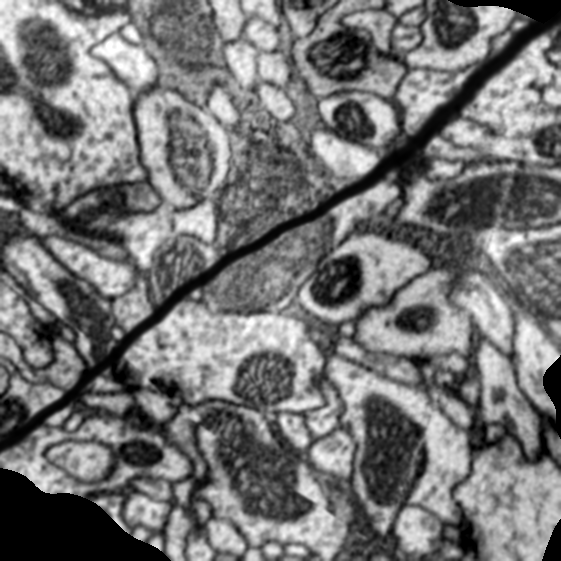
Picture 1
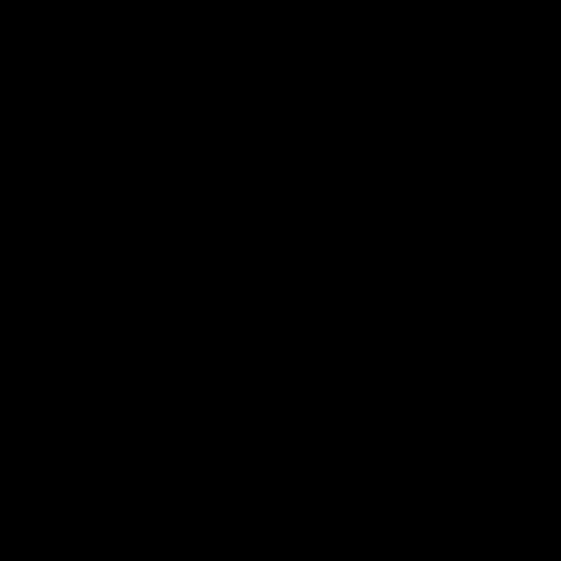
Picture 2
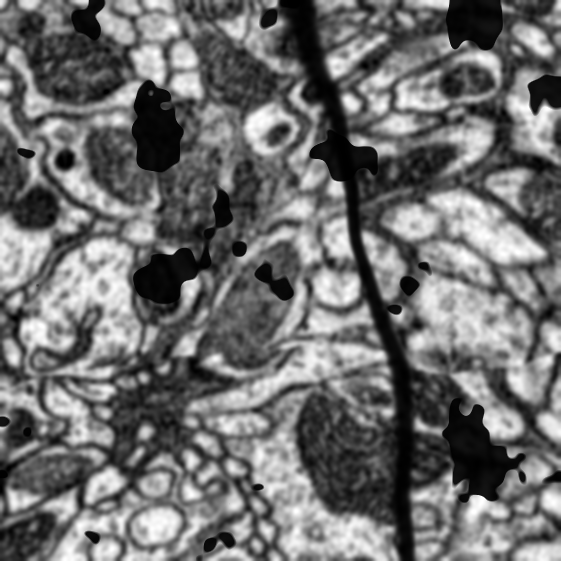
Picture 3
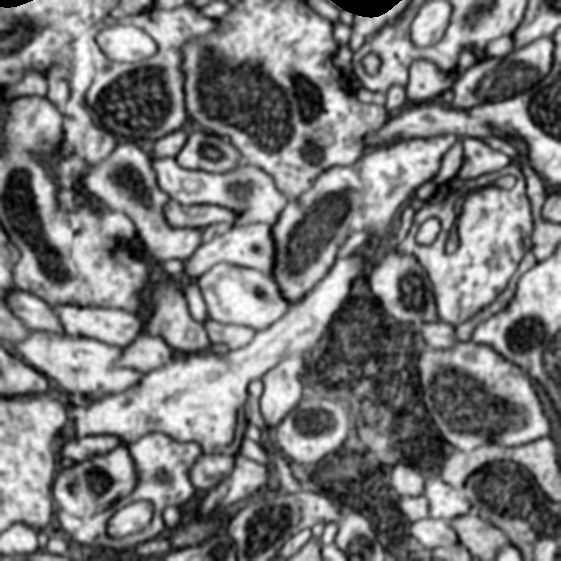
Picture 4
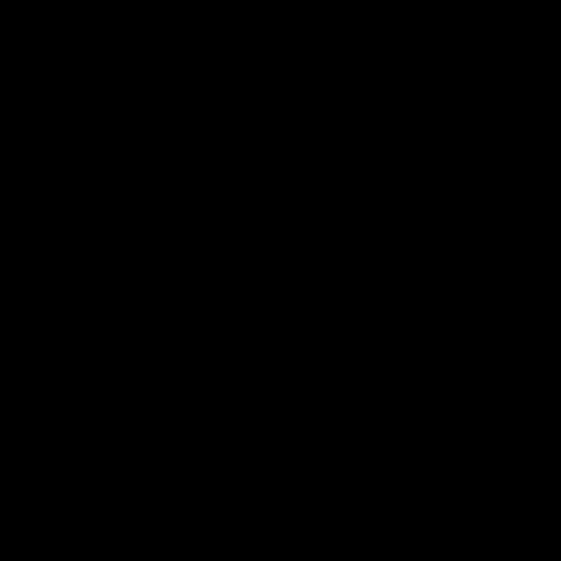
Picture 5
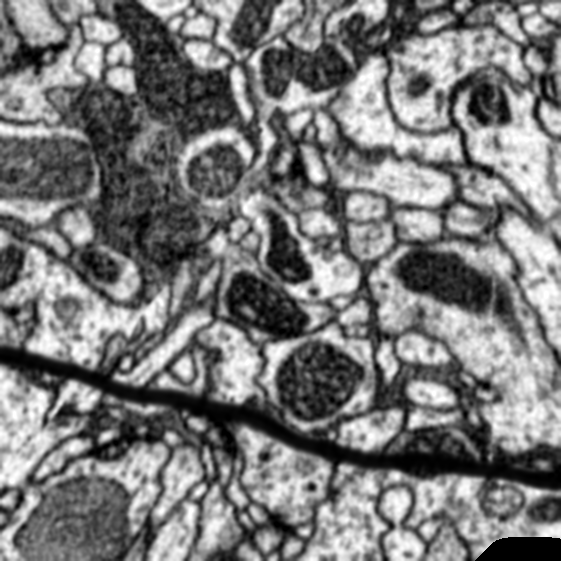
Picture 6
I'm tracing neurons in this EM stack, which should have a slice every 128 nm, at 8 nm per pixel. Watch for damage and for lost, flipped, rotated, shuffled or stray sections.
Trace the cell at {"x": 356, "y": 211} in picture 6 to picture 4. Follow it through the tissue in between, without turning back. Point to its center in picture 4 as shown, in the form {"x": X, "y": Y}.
{"x": 146, "y": 352}

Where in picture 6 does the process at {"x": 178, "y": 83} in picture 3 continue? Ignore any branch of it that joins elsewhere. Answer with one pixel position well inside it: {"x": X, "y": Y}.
{"x": 124, "y": 81}

